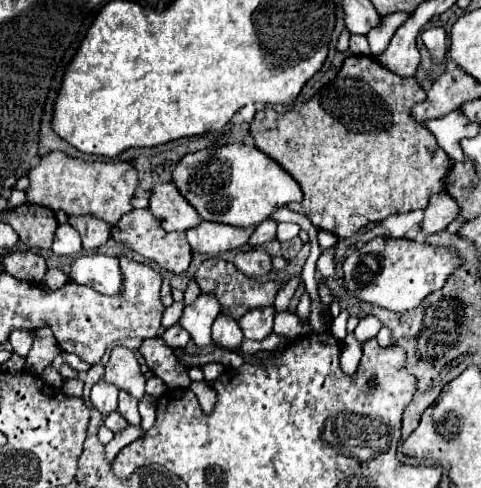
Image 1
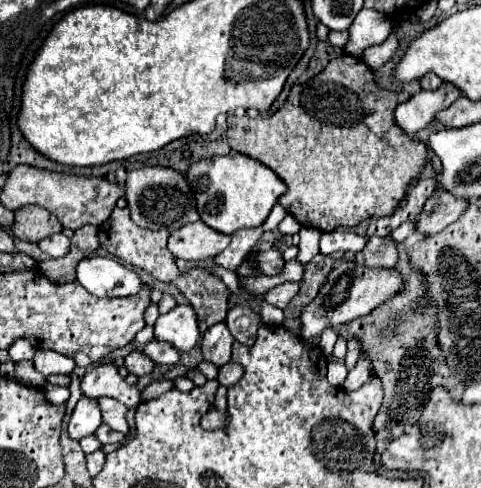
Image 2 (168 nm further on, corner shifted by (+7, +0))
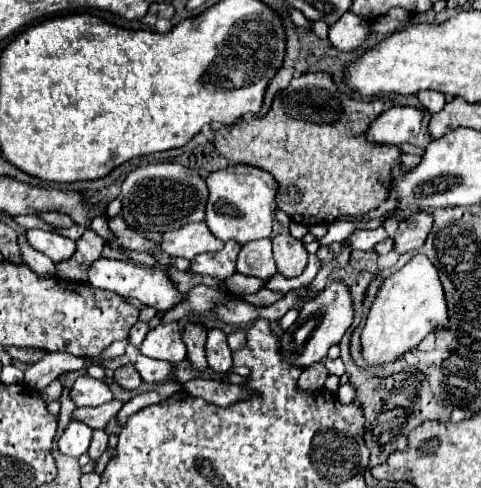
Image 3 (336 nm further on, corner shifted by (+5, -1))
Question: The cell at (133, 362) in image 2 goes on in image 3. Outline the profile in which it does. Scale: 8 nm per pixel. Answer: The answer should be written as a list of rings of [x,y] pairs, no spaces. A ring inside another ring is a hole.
[[[126,364],[122,368],[116,368],[114,370],[114,382],[120,384],[124,390],[134,390],[134,388],[138,388],[142,384],[142,380],[140,380],[140,376],[134,370],[132,364]]]

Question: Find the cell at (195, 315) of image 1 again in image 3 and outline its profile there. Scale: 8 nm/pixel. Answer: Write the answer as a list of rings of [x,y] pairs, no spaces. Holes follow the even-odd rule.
[[[176,322],[164,324],[164,326],[160,324],[154,330],[150,330],[140,346],[140,352],[148,358],[166,360],[172,366],[182,362],[186,358],[186,346],[182,342],[182,334]]]

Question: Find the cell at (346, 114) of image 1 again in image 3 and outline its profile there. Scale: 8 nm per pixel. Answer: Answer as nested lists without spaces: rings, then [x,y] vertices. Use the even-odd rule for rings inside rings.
[[[314,72],[314,74],[300,74],[296,78],[292,78],[292,82],[288,84],[286,90],[282,90],[280,94],[274,96],[272,100],[272,106],[268,110],[266,116],[262,118],[252,118],[252,120],[246,120],[246,122],[240,122],[238,126],[222,126],[216,136],[214,136],[214,150],[224,156],[230,164],[248,164],[248,166],[256,166],[256,168],[262,168],[266,172],[270,172],[274,176],[274,180],[278,182],[278,200],[276,200],[276,206],[278,210],[286,212],[294,222],[300,222],[304,226],[312,226],[312,224],[330,224],[334,222],[336,218],[358,218],[374,208],[378,208],[386,198],[388,198],[388,182],[390,182],[390,172],[394,166],[400,164],[400,150],[396,146],[390,146],[390,148],[382,148],[382,146],[374,146],[374,144],[368,144],[366,138],[364,138],[364,132],[368,128],[368,124],[386,108],[390,108],[392,102],[390,100],[372,100],[372,102],[364,102],[364,100],[352,100],[348,94],[340,94],[340,90],[334,86],[330,74],[326,72]]]

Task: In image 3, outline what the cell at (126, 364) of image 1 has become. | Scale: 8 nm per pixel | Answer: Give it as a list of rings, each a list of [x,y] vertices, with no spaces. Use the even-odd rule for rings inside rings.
[[[84,374],[76,378],[76,382],[72,384],[70,398],[78,408],[80,406],[102,406],[104,402],[112,400],[112,392],[102,380],[96,380]]]

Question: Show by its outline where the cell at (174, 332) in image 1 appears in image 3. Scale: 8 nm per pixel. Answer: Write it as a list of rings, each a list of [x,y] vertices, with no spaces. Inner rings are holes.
[[[138,356],[138,360],[134,362],[134,368],[138,370],[142,382],[146,384],[162,384],[166,382],[172,366],[168,362],[162,362],[162,360],[152,360],[152,358],[146,358],[146,356]]]

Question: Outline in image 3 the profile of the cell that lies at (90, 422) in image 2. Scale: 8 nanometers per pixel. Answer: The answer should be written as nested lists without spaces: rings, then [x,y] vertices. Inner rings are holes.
[[[70,422],[70,426],[64,430],[64,434],[58,440],[58,450],[66,456],[78,458],[84,452],[88,452],[90,438],[92,438],[92,430],[86,424]]]

